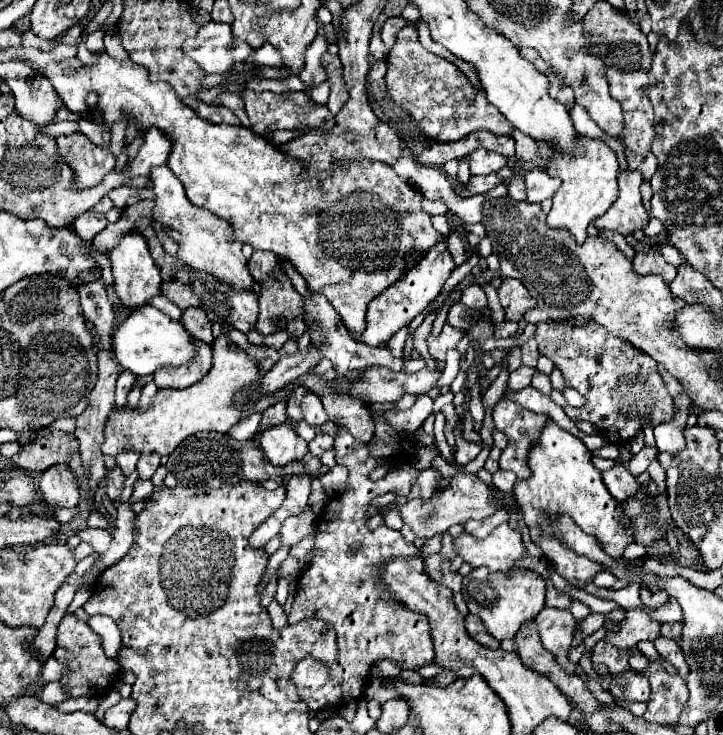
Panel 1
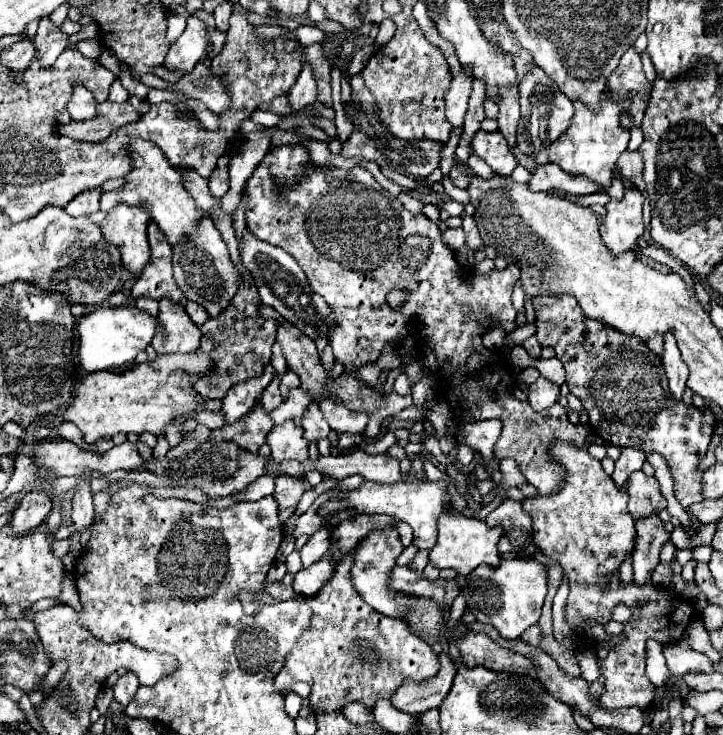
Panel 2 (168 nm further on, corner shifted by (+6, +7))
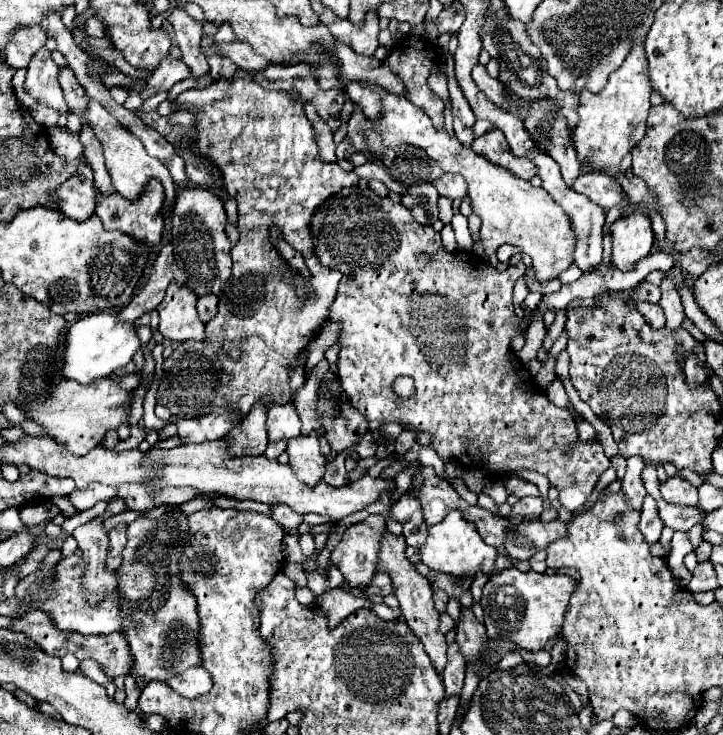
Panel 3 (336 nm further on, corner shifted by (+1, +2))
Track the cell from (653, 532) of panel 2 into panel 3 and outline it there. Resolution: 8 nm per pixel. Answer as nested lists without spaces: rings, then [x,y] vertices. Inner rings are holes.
[[[646,496],[646,500],[644,500],[638,528],[644,534],[648,544],[654,544],[660,540],[660,532],[664,528],[664,522],[660,522],[660,516],[656,514],[656,500],[652,496]]]

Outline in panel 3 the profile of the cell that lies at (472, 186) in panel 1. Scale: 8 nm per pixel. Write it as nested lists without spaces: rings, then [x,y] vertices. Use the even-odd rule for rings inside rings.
[[[442,174],[436,182],[434,182],[436,190],[440,196],[446,196],[450,200],[462,200],[464,198],[464,180],[456,174]]]

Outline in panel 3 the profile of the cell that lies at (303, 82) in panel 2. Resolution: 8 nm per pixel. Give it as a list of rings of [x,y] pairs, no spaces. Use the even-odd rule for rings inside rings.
[[[304,106],[306,110],[306,118],[310,120],[314,132],[316,132],[316,142],[318,142],[318,150],[320,150],[320,160],[322,162],[336,162],[336,144],[332,140],[332,130],[328,128],[328,124],[316,114],[314,106]]]

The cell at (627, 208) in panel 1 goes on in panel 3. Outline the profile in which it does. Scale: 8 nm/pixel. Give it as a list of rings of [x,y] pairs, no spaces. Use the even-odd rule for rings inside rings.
[[[636,212],[612,224],[612,264],[620,270],[632,270],[634,264],[650,254],[654,234],[650,218]]]

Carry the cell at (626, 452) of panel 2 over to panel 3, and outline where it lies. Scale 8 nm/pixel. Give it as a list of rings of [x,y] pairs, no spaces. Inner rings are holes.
[[[636,456],[628,458],[628,468],[626,468],[626,474],[622,478],[622,494],[632,510],[640,510],[644,496],[646,496],[646,490],[644,490],[642,478],[640,478],[642,468],[644,468],[642,458],[636,458]]]

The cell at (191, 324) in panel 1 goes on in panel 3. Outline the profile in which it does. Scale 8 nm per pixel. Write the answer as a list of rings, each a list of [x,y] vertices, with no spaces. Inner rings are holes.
[[[206,294],[198,300],[198,314],[202,322],[208,322],[216,316],[216,306],[218,306],[218,298],[214,294]]]

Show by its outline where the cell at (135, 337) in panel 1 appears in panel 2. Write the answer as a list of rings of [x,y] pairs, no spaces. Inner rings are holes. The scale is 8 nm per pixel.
[[[99,307],[79,319],[79,363],[85,373],[119,369],[127,363],[133,363],[135,357],[147,349],[157,331],[165,331],[157,317],[149,315],[139,307]]]

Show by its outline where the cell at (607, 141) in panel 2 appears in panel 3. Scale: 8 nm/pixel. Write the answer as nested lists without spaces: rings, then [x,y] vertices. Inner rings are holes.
[[[634,46],[624,64],[610,74],[606,86],[600,92],[590,92],[586,88],[580,92],[580,122],[572,132],[572,144],[580,156],[584,172],[600,170],[614,176],[618,172],[622,158],[632,150],[632,146],[636,146],[644,138],[652,92],[646,68],[648,62],[644,58],[644,48]]]

